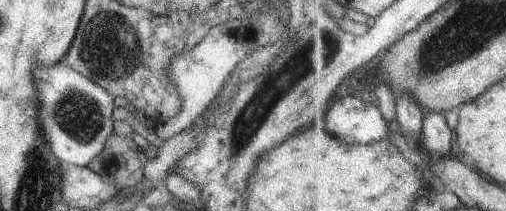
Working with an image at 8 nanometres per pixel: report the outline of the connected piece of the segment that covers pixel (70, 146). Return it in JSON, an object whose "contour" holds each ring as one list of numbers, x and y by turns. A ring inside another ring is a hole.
{"contour":[[64,61,56,67,38,67,32,79,36,79,36,91,40,89,40,123,42,133,50,143,48,147,62,163,78,167,88,166,88,163,103,151,106,140,113,134,114,98,100,84,78,73]]}

